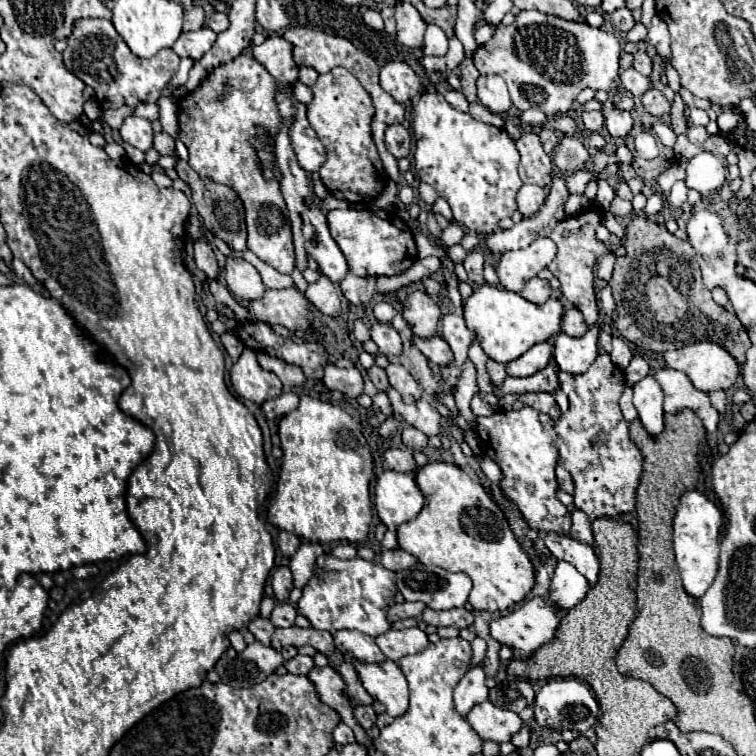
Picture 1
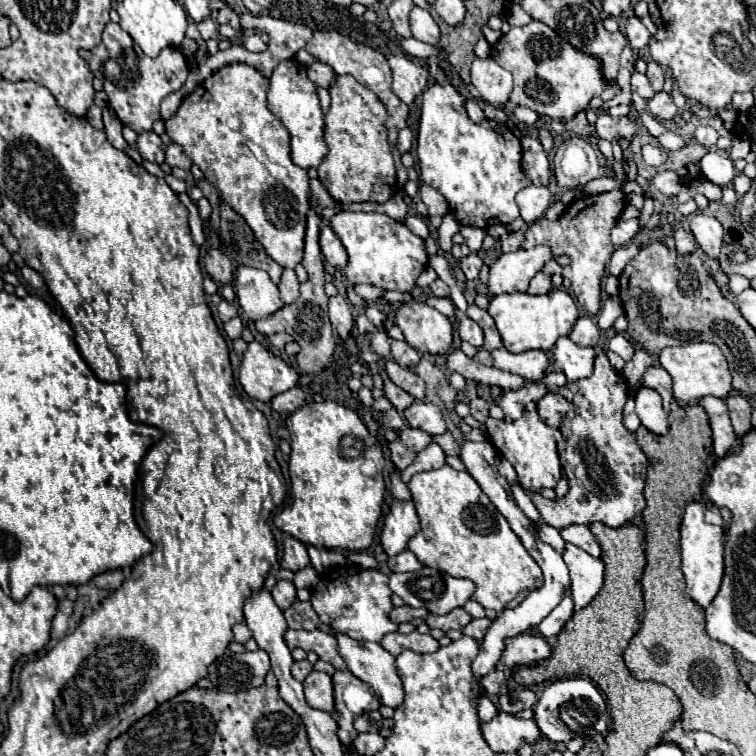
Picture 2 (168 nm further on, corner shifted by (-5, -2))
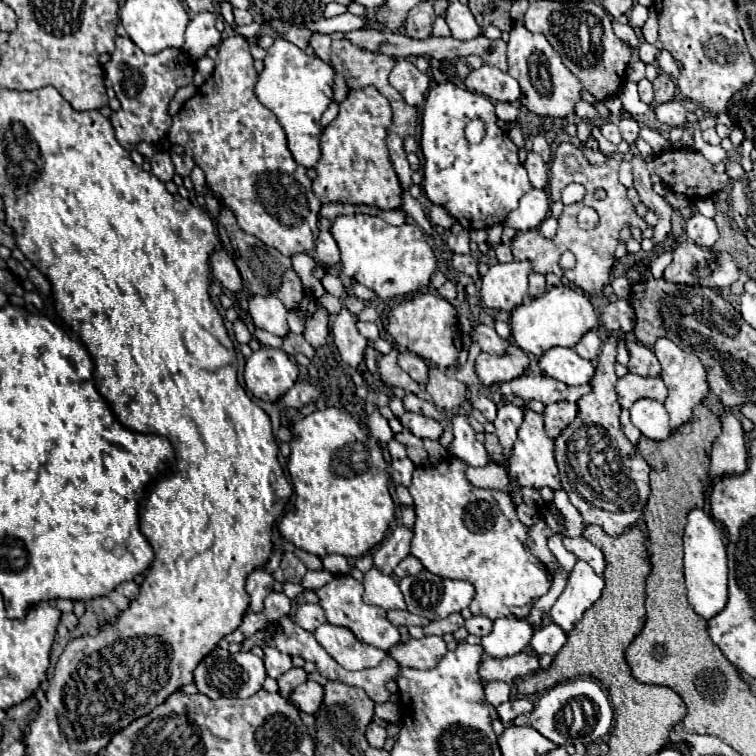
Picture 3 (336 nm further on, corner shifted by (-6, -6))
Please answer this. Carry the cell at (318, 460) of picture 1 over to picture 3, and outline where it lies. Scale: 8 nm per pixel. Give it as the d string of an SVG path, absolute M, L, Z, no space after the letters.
M328 407L294 423L290 447L292 453L288 459L288 473L294 485L296 503L293 510L287 512L278 523L282 537L294 543L298 549L304 549L320 559L332 553L348 559L362 557L374 549L394 521L394 501L388 491L388 473L378 441L366 435L348 413Z

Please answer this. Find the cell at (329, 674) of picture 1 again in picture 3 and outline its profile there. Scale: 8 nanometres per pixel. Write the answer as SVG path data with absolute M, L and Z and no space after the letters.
M304 681L302 685L298 685L290 695L288 695L288 701L292 705L296 705L300 711L308 713L308 715L314 715L316 709L320 707L322 703L322 695L324 695L324 689L322 685L314 683L314 681Z

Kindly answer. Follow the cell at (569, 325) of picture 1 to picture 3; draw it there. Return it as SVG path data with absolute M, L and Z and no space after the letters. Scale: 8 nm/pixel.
M592 329L592 331L588 331L588 333L578 341L578 345L576 345L574 349L578 351L580 357L592 361L592 359L598 357L600 347L602 347L602 341L600 341L600 337L598 337L598 331Z

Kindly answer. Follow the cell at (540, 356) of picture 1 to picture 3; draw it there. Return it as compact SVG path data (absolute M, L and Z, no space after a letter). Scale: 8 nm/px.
M510 345L504 357L488 353L480 353L476 357L476 375L480 377L480 383L484 387L512 381L514 377L520 377L526 371L526 367L528 367L528 357L516 345Z

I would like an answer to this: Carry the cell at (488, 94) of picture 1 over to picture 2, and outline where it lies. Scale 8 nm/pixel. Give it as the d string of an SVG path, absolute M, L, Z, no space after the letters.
M475 59L471 67L471 83L479 91L479 95L495 105L501 107L509 101L511 89L513 89L513 79L511 73L499 67L493 59Z

